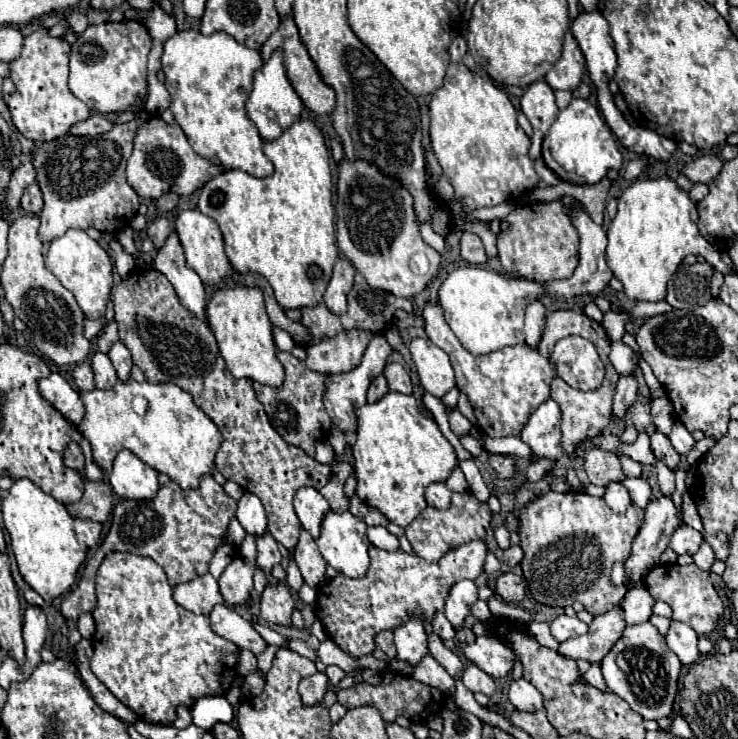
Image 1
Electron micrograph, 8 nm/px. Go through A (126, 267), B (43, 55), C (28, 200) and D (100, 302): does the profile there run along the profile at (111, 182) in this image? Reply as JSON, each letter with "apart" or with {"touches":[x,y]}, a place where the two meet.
{"A":{"touches":[108,232]},"B":{"touches":[52,139]},"C":{"touches":[41,195]},"D":{"touches":[67,230]}}

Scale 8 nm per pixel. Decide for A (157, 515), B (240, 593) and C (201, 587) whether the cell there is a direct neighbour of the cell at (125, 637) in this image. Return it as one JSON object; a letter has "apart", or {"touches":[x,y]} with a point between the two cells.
{"A":{"touches":[137,555]},"B":"apart","C":{"touches":[185,607]}}

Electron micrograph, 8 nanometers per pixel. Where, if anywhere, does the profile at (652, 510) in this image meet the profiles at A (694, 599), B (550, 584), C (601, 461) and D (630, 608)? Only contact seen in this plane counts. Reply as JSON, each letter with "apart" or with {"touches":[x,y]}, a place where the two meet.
{"A":{"touches":[646,573]},"B":{"touches":[636,535]},"C":"apart","D":{"touches":[636,586]}}

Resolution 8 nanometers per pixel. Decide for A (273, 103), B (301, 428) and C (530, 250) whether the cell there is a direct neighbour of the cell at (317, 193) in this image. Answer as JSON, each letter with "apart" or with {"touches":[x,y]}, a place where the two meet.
{"A":{"touches":[282,131]},"B":"apart","C":"apart"}

